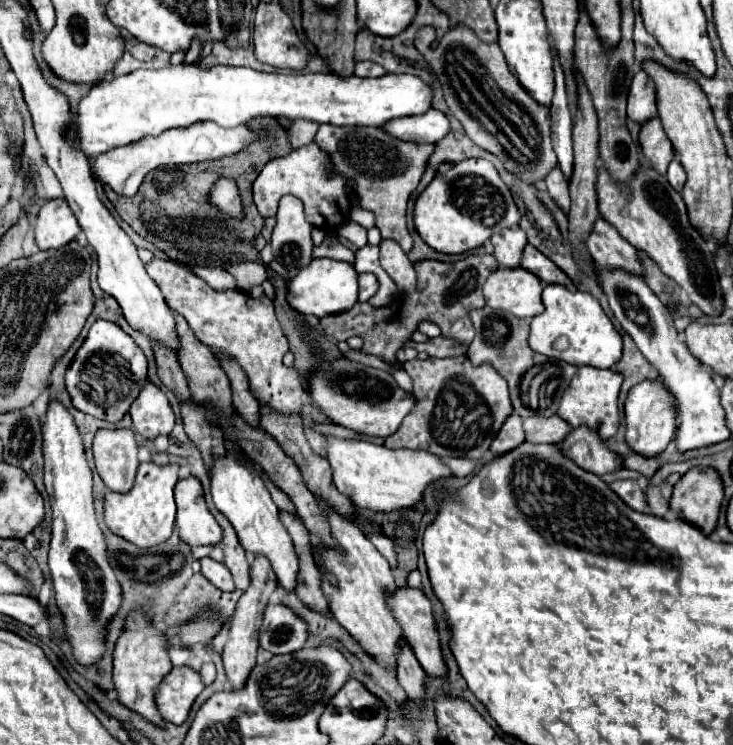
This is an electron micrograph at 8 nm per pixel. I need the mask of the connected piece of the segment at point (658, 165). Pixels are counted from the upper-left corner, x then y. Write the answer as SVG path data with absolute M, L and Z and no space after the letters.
M651 118L641 126L639 142L641 142L641 150L643 150L645 158L651 162L651 166L659 174L665 174L669 162L675 158L675 152L673 152L671 140L663 132L659 118Z

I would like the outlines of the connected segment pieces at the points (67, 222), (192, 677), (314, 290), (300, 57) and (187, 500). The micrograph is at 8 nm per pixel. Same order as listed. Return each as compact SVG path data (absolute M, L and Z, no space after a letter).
M63 198L49 200L39 210L35 222L35 242L39 250L61 248L69 244L81 232L77 218L73 216L71 208Z
M179 666L169 672L169 676L161 682L161 688L157 690L157 708L165 722L171 724L183 724L189 716L189 710L197 696L203 692L203 682L199 672Z
M319 258L303 268L291 282L287 282L287 302L295 312L303 316L323 318L353 308L353 304L357 302L357 288L357 272L351 264Z
M261 2L259 4L257 16L255 16L255 28L253 28L253 46L255 46L255 58L273 68L301 72L307 64L307 56L309 56L307 48L299 40L291 18L283 12L283 8L277 2L271 2L271 4Z
M195 476L181 478L175 484L177 534L189 546L215 546L221 540L221 528L207 510L201 482Z

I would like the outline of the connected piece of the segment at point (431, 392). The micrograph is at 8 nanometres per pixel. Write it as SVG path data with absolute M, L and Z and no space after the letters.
M465 356L409 360L405 362L405 372L413 380L417 404L405 416L401 428L385 438L385 448L427 450L435 456L481 460L501 430L501 424L513 414L505 380L487 364L473 368Z

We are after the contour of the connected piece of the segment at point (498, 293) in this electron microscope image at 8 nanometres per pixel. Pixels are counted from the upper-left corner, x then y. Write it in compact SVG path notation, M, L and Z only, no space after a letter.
M499 268L487 278L483 296L493 310L511 312L517 318L533 318L545 310L541 290L541 282L531 272L523 268Z

